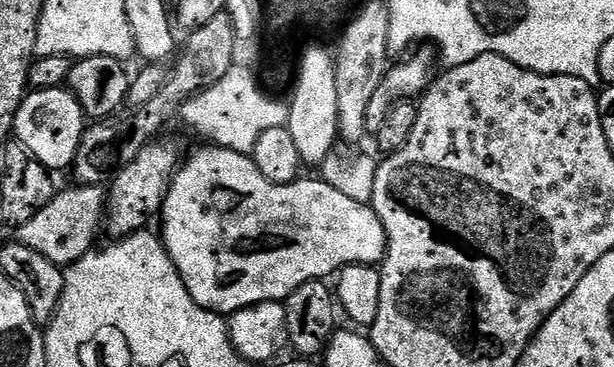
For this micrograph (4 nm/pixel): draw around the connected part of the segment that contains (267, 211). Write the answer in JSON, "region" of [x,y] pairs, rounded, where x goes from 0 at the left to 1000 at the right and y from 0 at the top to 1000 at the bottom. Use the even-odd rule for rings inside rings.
{"region":[[[350,395],[331,398],[298,436],[280,485],[264,572],[267,673],[309,809],[329,842],[376,864],[384,847],[423,823],[466,820],[479,787],[513,760],[533,763],[555,728],[573,728],[578,717],[598,728],[624,719],[632,689],[629,624],[601,556],[550,526],[544,504],[521,482],[489,482],[469,501],[443,499],[422,466],[410,422]]]}

